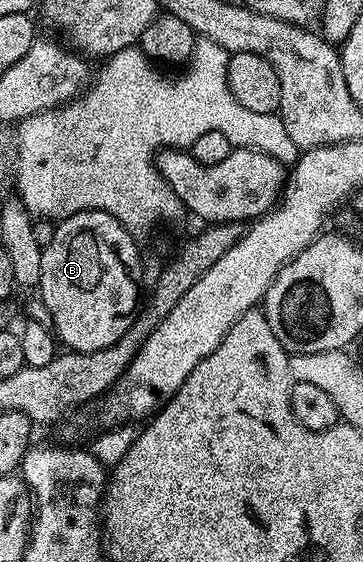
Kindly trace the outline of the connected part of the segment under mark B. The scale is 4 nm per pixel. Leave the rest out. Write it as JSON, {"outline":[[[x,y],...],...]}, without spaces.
{"outline":[[[75,212],[73,216],[65,216],[64,219],[59,221],[53,228],[56,229],[53,230],[52,237],[46,240],[46,243],[43,245],[42,274],[40,275],[40,283],[38,285],[39,299],[44,301],[46,310],[50,310],[55,335],[59,337],[63,343],[65,340],[65,342],[68,343],[65,345],[67,345],[71,351],[93,352],[94,350],[102,350],[106,346],[118,342],[118,338],[122,338],[122,334],[126,334],[126,330],[132,325],[132,321],[138,312],[136,303],[138,303],[139,300],[141,303],[142,300],[142,285],[140,281],[142,252],[136,249],[136,244],[138,244],[137,237],[127,232],[109,212]]]}

